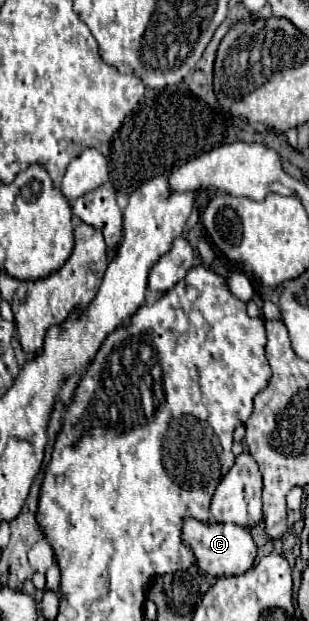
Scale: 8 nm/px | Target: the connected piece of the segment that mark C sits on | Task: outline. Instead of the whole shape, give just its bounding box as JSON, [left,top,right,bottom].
[183,519,257,577]

